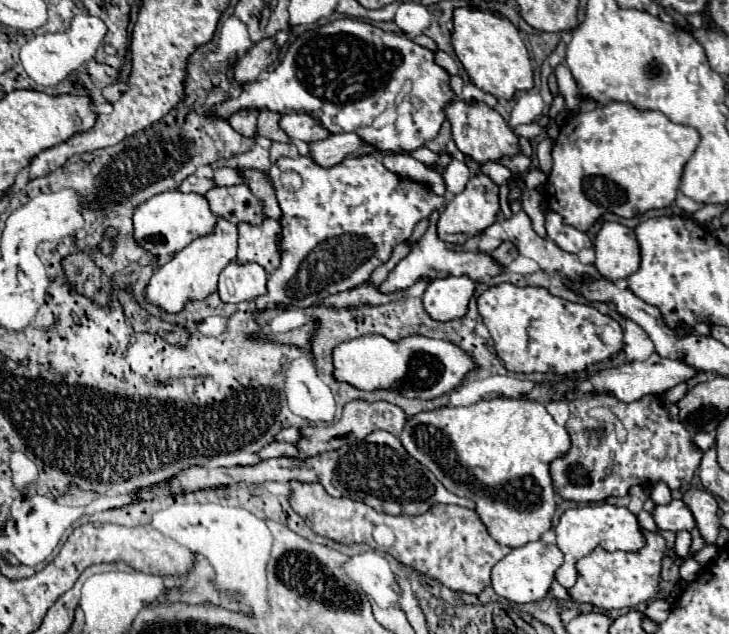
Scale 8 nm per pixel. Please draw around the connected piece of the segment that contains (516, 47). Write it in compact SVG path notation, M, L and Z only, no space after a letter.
M472 7L456 9L452 45L472 83L484 93L490 93L496 99L512 99L516 91L526 91L534 87L534 73L528 49L520 37L520 31L502 15Z

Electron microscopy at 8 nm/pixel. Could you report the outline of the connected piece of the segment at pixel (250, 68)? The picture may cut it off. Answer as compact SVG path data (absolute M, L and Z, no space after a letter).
M264 39L260 43L256 43L234 67L234 81L238 85L256 81L260 77L260 73L270 67L278 57L278 49L274 45L272 39Z

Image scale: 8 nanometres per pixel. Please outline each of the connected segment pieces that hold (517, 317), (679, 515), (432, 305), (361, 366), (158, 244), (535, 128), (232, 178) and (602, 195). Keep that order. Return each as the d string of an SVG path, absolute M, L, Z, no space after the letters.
M500 283L478 297L478 313L488 327L494 349L508 371L516 373L580 373L622 351L622 327L590 305L572 303L550 295L542 287L516 287Z
M672 499L668 505L656 505L652 515L654 515L658 529L662 529L662 531L674 531L676 533L682 529L692 531L696 527L694 515L682 499Z
M442 277L428 283L422 303L424 311L434 321L452 321L466 315L468 301L474 295L476 283L470 277Z
M362 335L344 341L332 349L334 379L348 383L362 391L396 391L402 397L436 399L460 387L470 371L476 369L472 355L456 343L430 339L424 335L410 335L398 341L384 339L384 335Z
M166 191L166 193L154 195L152 199L148 199L148 203L142 203L140 207L136 207L132 221L134 221L136 245L140 245L144 251L156 257L168 257L184 249L194 239L212 233L216 215L210 211L208 201L202 195Z
M528 123L528 125L520 125L520 127L514 127L512 131L514 131L518 137L526 137L526 139L532 139L532 137L540 135L542 127L540 127L538 123Z
M216 167L216 169L214 169L214 177L212 177L212 181L216 183L216 187L244 183L244 179L238 175L238 171L234 171L234 169L230 169L230 167Z
M614 101L602 109L578 113L562 127L552 149L554 167L546 183L548 207L562 215L566 225L576 227L578 231L588 231L606 211L620 217L636 217L650 209L664 209L676 199L682 169L698 143L700 135L694 127L676 125L660 111L642 111L630 103Z

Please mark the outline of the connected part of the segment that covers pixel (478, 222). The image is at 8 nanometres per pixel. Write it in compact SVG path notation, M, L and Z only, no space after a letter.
M484 173L474 175L466 189L458 195L452 197L452 201L446 205L446 209L440 213L440 219L436 223L438 227L438 237L444 243L450 245L464 245L466 239L474 237L476 233L484 231L486 227L490 227L496 221L496 215L500 211L500 203L498 203L498 185Z

